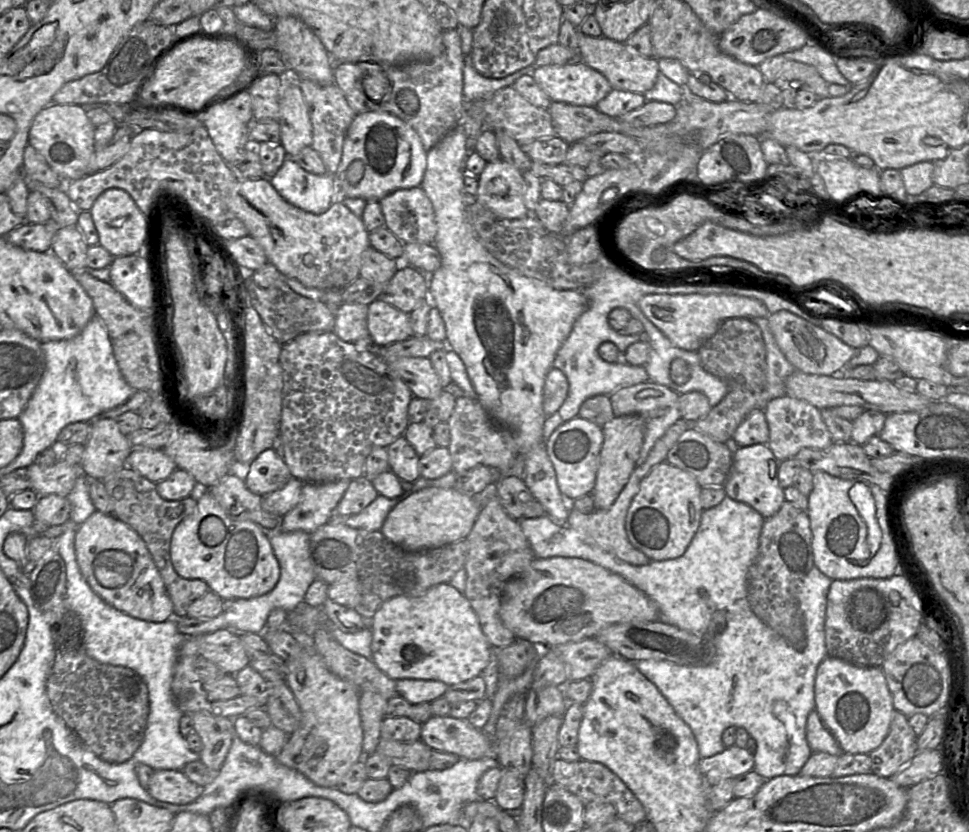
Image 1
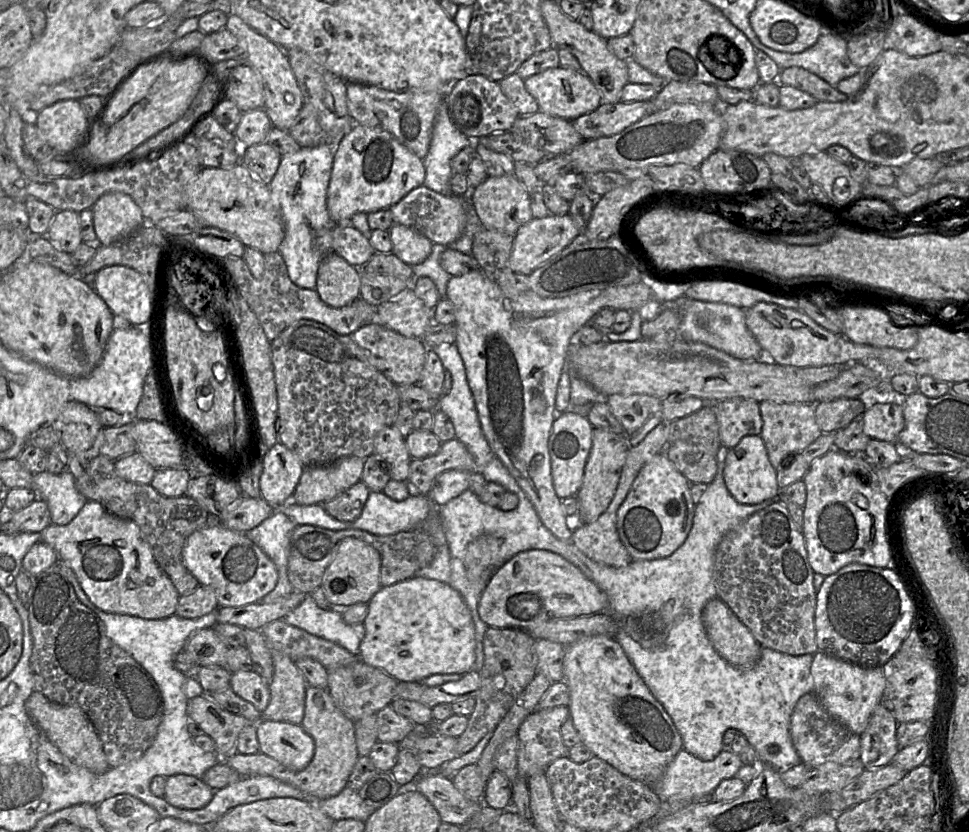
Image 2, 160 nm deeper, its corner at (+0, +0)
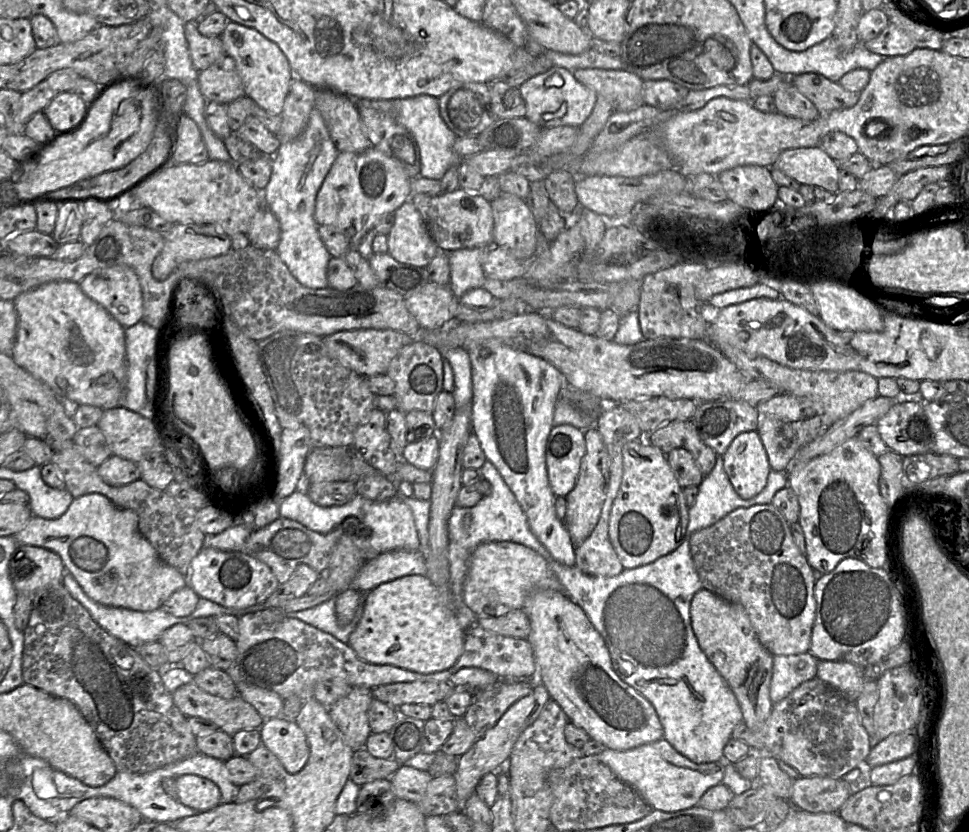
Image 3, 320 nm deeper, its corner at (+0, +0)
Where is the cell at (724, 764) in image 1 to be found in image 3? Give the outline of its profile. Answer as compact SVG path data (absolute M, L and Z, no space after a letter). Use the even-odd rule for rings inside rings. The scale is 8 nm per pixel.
M665 739L644 744L629 750L605 748L599 760L623 782L630 785L654 810L677 812L696 806L703 794L722 782L723 760L696 764L676 751Z

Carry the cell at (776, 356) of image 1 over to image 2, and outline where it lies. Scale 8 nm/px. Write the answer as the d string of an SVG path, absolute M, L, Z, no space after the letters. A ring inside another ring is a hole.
M687 299L682 308L680 338L704 343L744 361L763 358L761 346L746 326L746 310L730 304Z

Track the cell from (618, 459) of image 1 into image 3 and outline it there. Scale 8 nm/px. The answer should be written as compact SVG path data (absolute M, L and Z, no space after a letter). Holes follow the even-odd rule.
M590 427L584 433L586 452L581 463L576 485L566 496L565 527L575 547L581 545L597 526L609 483L609 455L602 436L596 427Z

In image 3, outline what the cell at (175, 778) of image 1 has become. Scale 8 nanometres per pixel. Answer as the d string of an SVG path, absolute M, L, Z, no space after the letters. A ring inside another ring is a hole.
M184 774L175 778L178 801L198 812L205 812L221 803L219 787L208 778Z

